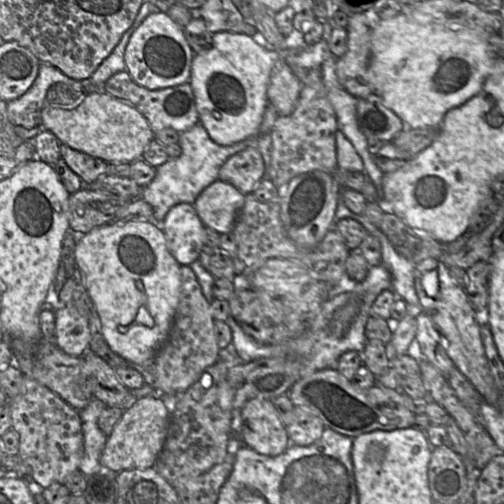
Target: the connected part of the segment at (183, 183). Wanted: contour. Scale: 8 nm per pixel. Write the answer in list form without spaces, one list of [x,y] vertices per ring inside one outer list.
[[[200,122],[179,133],[180,156],[169,158],[156,167],[154,179],[142,189],[141,197],[152,206],[154,222],[157,224],[163,222],[173,206],[179,203],[194,204],[198,195],[218,179],[220,167],[229,157],[249,146],[256,147],[256,138],[248,138],[233,145],[219,145],[210,138]]]

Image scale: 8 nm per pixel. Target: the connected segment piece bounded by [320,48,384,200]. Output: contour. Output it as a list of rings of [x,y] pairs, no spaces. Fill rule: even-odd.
[[[327,48],[320,69],[328,98],[336,113],[337,127],[361,157],[365,167],[364,173],[373,182],[380,200],[384,173],[376,165],[374,155],[368,151],[367,138],[358,127],[356,108],[359,98],[349,94],[340,84],[336,73],[336,64],[337,58]]]

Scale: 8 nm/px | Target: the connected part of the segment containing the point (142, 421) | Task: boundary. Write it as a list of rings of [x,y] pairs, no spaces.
[[[161,394],[144,396],[124,410],[105,444],[100,457],[102,469],[119,473],[130,469],[154,468],[156,460],[166,441],[172,404],[177,397],[163,397]]]

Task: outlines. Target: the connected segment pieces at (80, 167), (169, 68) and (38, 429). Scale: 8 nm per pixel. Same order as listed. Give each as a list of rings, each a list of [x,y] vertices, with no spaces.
[[[61,144],[60,156],[82,180],[84,185],[88,185],[99,177],[108,175],[108,163],[98,157],[77,151],[71,147]]]
[[[166,13],[149,14],[131,35],[124,53],[126,71],[134,82],[149,90],[177,86],[190,80],[195,53],[189,46],[183,27]]]
[[[24,376],[23,391],[8,400],[12,428],[19,435],[19,453],[21,461],[30,467],[34,480],[44,488],[54,484],[63,484],[65,479],[79,469],[84,452],[84,439],[81,419],[78,411],[61,399],[56,393],[32,378]]]

